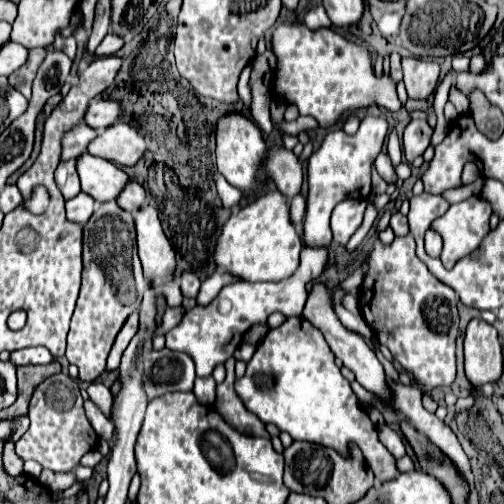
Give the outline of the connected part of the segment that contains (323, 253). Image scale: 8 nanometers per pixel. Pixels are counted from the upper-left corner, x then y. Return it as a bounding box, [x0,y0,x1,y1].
[166,247,328,377]

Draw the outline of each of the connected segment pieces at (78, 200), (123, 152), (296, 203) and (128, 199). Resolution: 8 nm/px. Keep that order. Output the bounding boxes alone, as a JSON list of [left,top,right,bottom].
[[66,193,96,225],[88,121,146,165],[290,192,306,226],[116,181,146,211]]

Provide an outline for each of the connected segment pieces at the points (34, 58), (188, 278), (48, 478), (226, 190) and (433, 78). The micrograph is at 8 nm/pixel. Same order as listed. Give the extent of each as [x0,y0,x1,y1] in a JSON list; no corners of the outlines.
[[8,49,44,99],[180,273,200,297],[38,469,78,491],[215,175,242,209],[402,57,440,99]]

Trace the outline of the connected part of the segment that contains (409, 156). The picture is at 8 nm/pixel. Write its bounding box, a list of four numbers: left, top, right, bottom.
[402,119,432,163]

